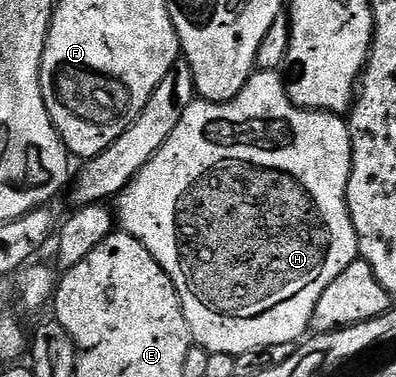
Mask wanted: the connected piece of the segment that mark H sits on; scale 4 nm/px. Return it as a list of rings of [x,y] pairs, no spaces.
[[[257,70],[233,100],[216,104],[197,98],[191,106],[187,106],[187,110],[183,110],[183,118],[179,118],[179,126],[171,130],[171,138],[163,142],[155,158],[151,158],[151,162],[147,162],[121,195],[116,197],[115,220],[120,231],[134,236],[152,254],[155,262],[159,262],[167,278],[171,278],[181,299],[189,335],[205,351],[238,356],[276,344],[296,345],[310,331],[319,294],[323,294],[323,290],[327,290],[327,286],[331,286],[331,282],[335,282],[335,278],[339,278],[339,274],[343,274],[343,270],[347,270],[347,266],[351,266],[351,262],[359,256],[355,226],[349,217],[349,203],[345,197],[352,165],[353,147],[348,123],[336,112],[296,108],[289,101],[287,84],[280,71]]]

